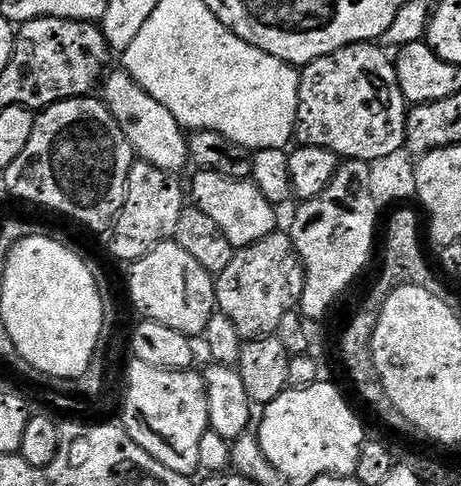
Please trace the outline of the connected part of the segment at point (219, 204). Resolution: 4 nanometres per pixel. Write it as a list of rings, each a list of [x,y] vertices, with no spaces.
[[[198,171],[196,175],[193,188],[191,184],[192,203],[218,224],[219,230],[227,234],[227,242],[231,242],[234,249],[251,246],[259,242],[259,238],[267,238],[267,234],[278,231],[278,209],[270,200],[263,198],[263,194],[252,179],[236,180],[223,174],[202,171]]]

